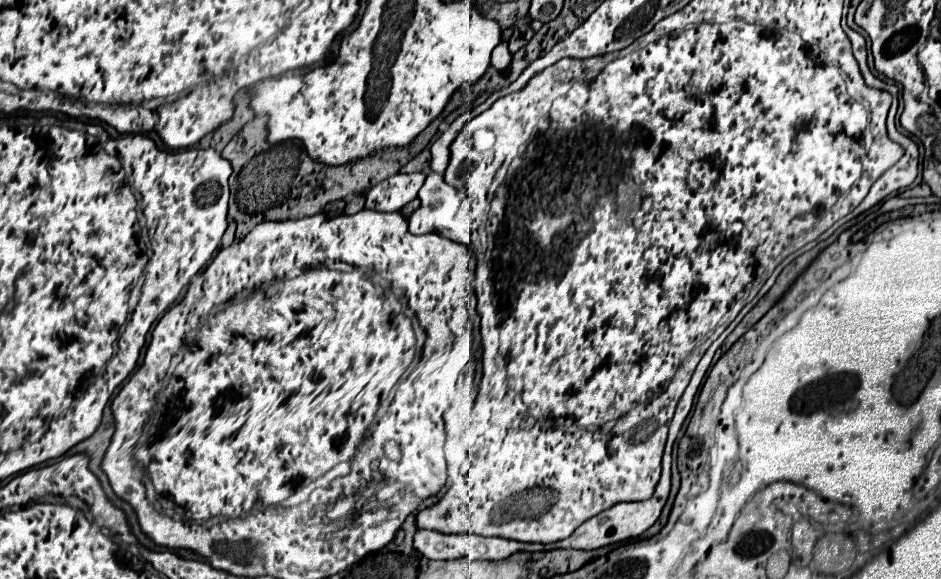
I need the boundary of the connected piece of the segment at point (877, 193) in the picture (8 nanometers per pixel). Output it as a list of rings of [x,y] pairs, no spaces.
[[[889,136],[889,138],[895,140],[895,142],[899,142],[905,148],[905,154],[903,154],[903,158],[895,166],[891,166],[887,172],[883,172],[879,176],[879,180],[871,186],[869,194],[859,204],[859,208],[855,210],[855,214],[861,214],[861,212],[869,210],[871,206],[875,206],[877,202],[881,202],[885,196],[889,196],[895,190],[911,186],[911,182],[917,176],[917,156],[919,156],[917,144],[911,138],[907,138],[907,136]]]

